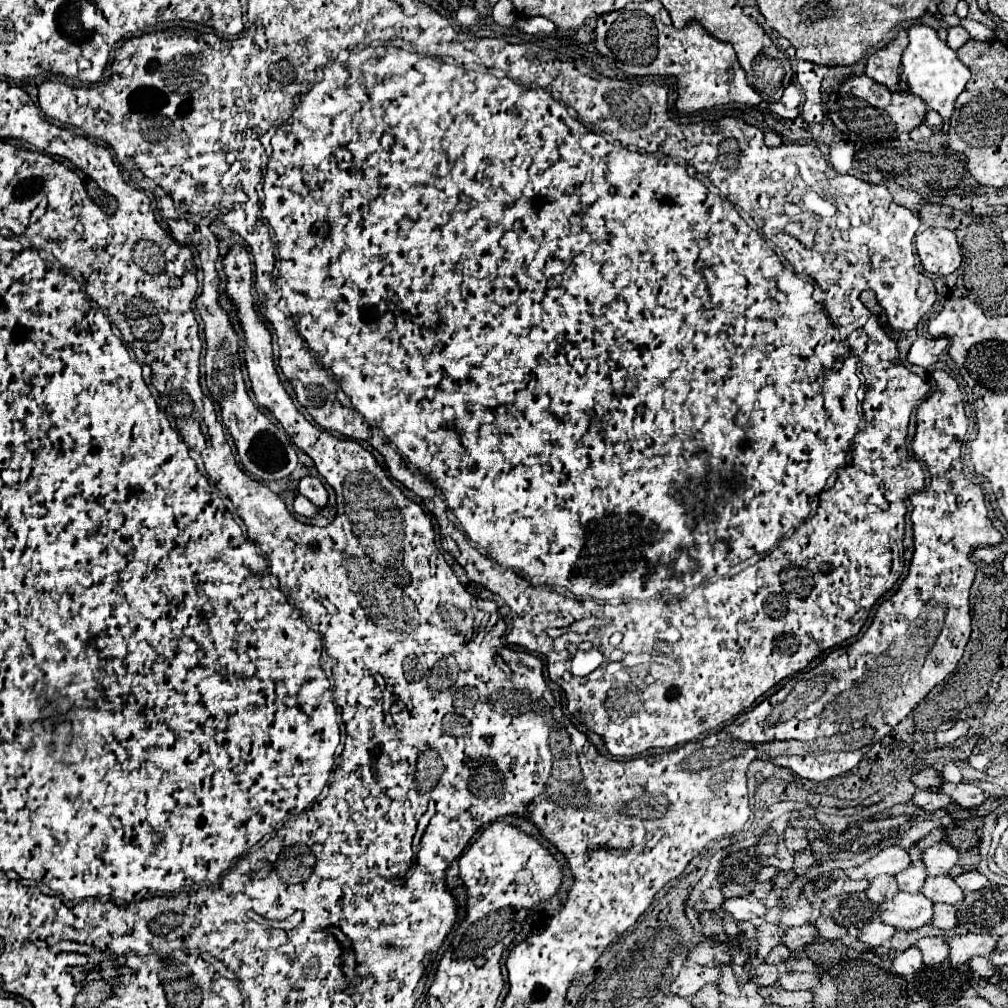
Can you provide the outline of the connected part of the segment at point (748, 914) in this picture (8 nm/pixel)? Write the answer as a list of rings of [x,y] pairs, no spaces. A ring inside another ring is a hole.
[[[744,897],[742,899],[726,899],[722,903],[722,909],[726,913],[730,913],[734,921],[752,921],[758,917],[758,911],[750,909],[750,901]]]

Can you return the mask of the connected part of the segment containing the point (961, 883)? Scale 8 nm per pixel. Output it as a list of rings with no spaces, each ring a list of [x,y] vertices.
[[[966,871],[966,873],[962,873],[962,875],[956,877],[956,883],[958,883],[958,887],[960,887],[964,893],[968,893],[968,891],[982,889],[982,887],[988,883],[988,879],[986,879],[984,875],[980,875],[978,871]]]

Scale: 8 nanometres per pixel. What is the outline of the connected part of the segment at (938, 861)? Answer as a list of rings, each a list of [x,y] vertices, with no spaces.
[[[934,843],[932,847],[924,849],[922,853],[922,861],[926,865],[926,873],[928,875],[946,875],[958,861],[958,851],[946,843]]]

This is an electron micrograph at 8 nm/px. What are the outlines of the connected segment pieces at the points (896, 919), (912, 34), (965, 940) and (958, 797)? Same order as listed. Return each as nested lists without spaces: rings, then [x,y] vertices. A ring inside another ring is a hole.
[[[898,891],[892,899],[884,899],[876,915],[882,923],[888,923],[896,929],[918,929],[928,925],[932,919],[932,901],[926,899],[922,893],[904,893]]]
[[[914,25],[908,31],[908,47],[902,55],[902,69],[908,81],[908,87],[914,95],[926,101],[926,105],[934,111],[938,111],[944,119],[950,119],[954,113],[954,105],[958,95],[964,91],[968,79],[970,79],[970,69],[958,61],[956,51],[952,51],[944,41],[938,39],[936,31],[926,25]]]
[[[956,935],[946,939],[948,943],[948,961],[952,965],[964,965],[968,963],[974,955],[982,955],[982,957],[990,957],[990,951],[994,951],[994,943],[996,939],[992,935]]]
[[[942,783],[940,785],[940,791],[946,793],[952,801],[956,801],[960,807],[964,809],[970,809],[970,807],[976,807],[984,801],[984,793],[980,787],[972,785],[972,783]]]

